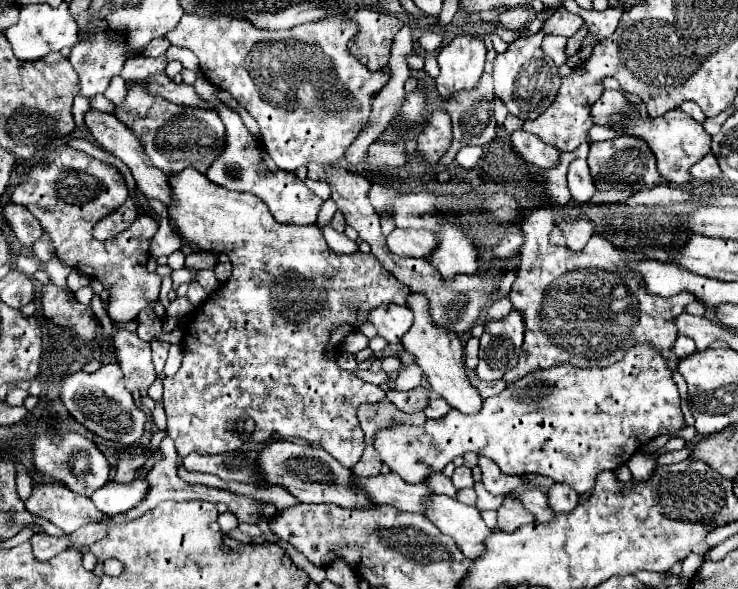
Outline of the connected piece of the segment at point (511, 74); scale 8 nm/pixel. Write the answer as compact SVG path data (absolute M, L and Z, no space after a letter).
M542 34L520 38L512 42L504 54L494 58L494 94L504 102L510 114L520 120L534 120L540 116L554 102L562 84L554 60L542 52L542 38Z

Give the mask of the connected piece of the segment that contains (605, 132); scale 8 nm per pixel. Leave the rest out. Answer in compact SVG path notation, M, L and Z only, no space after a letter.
M594 125L592 128L590 128L590 130L588 130L588 140L590 140L590 142L609 140L622 135L624 134L618 134L618 132L614 132L614 129L604 128L604 126Z

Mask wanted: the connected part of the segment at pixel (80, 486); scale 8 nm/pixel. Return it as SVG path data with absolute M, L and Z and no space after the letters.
M58 432L52 436L48 434L36 436L32 442L32 454L34 454L34 464L42 472L44 480L54 480L54 482L58 480L60 484L64 484L66 488L70 488L80 496L92 496L92 492L96 492L98 488L102 488L112 480L110 466L104 460L104 456L98 452L94 442L86 440L80 434Z

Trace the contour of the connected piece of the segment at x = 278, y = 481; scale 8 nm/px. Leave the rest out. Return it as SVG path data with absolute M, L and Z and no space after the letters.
M274 442L258 452L258 476L272 486L286 488L300 502L332 502L342 508L370 508L366 492L352 486L352 470L328 456L320 448L300 446L294 442Z

